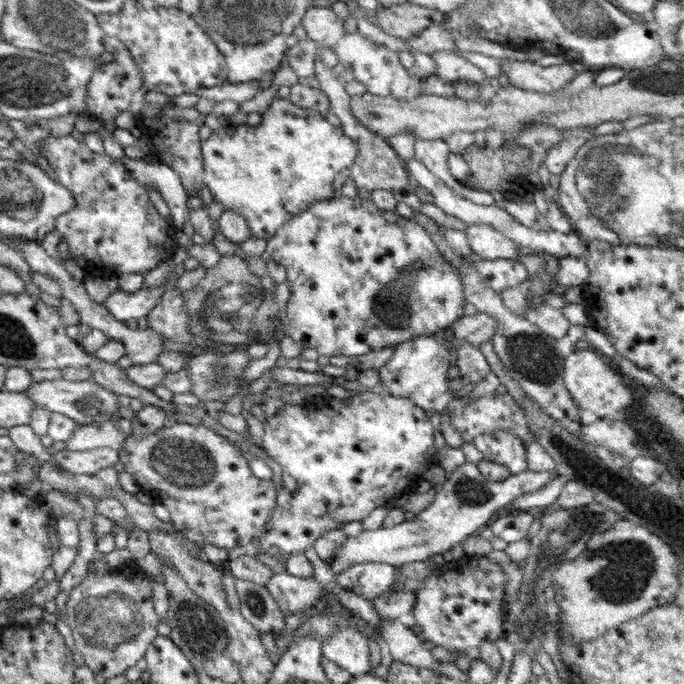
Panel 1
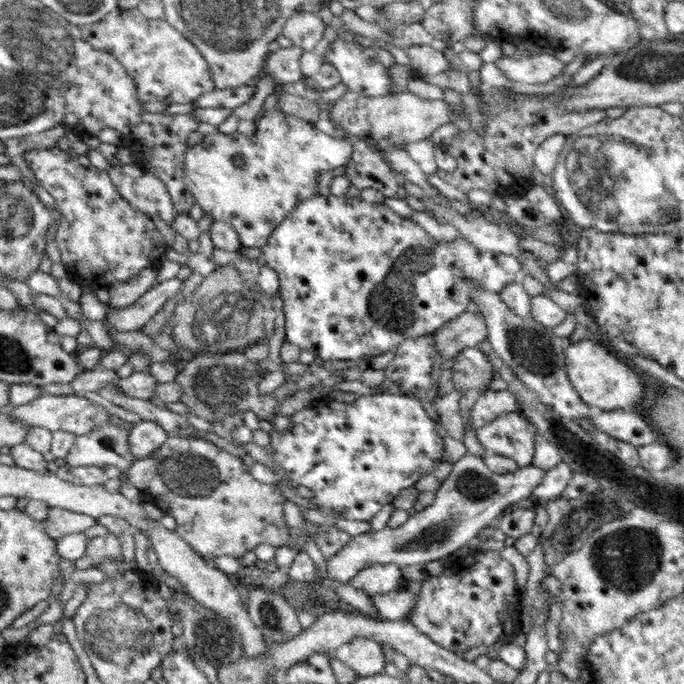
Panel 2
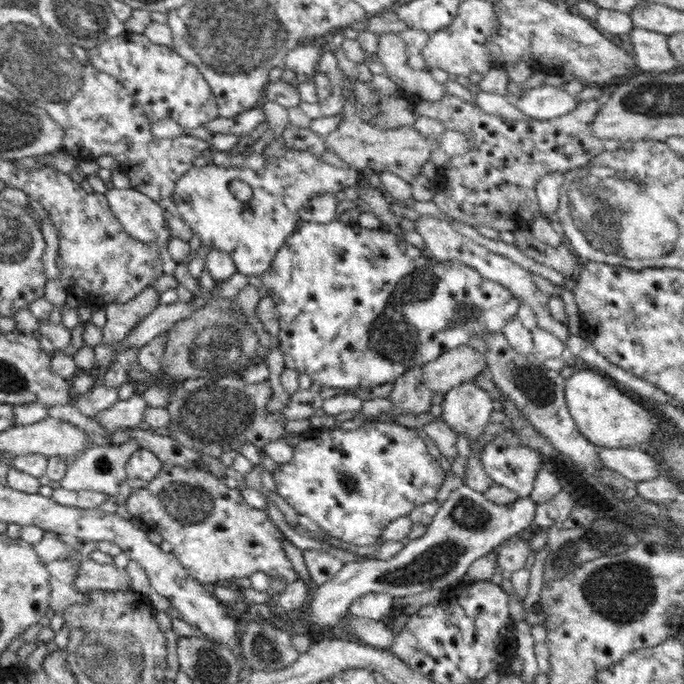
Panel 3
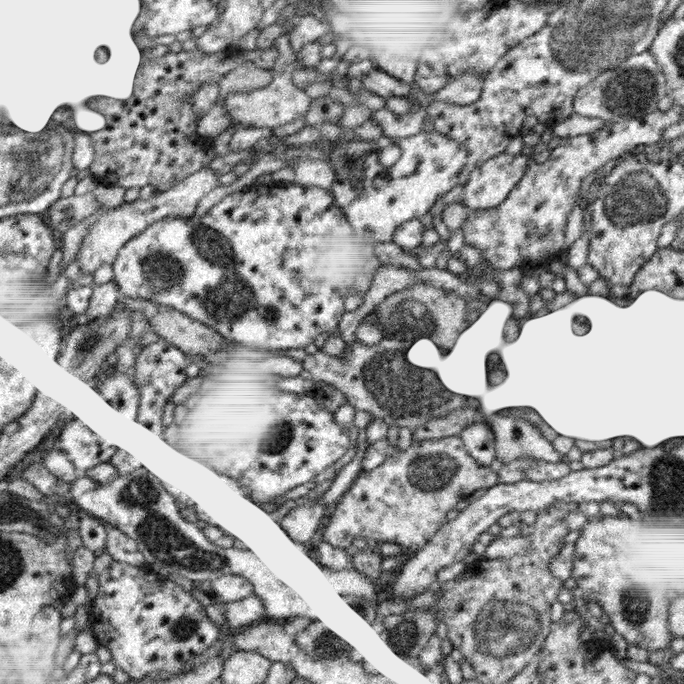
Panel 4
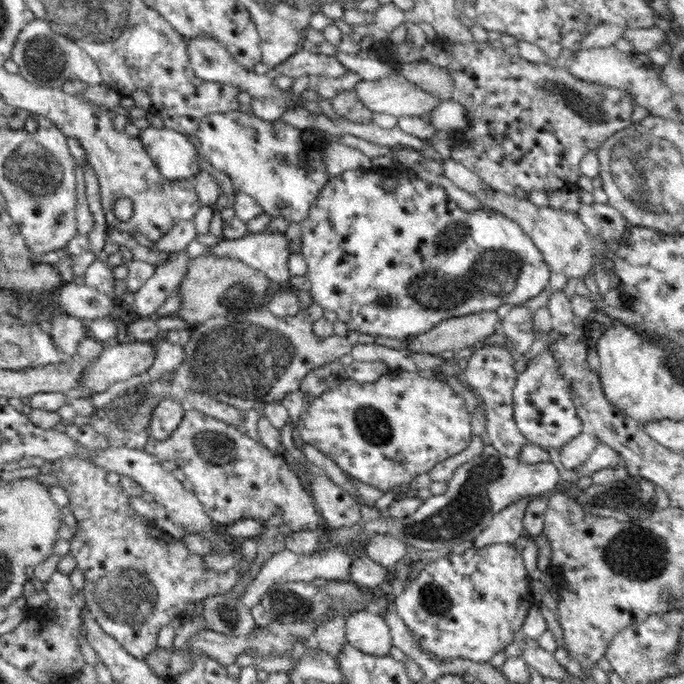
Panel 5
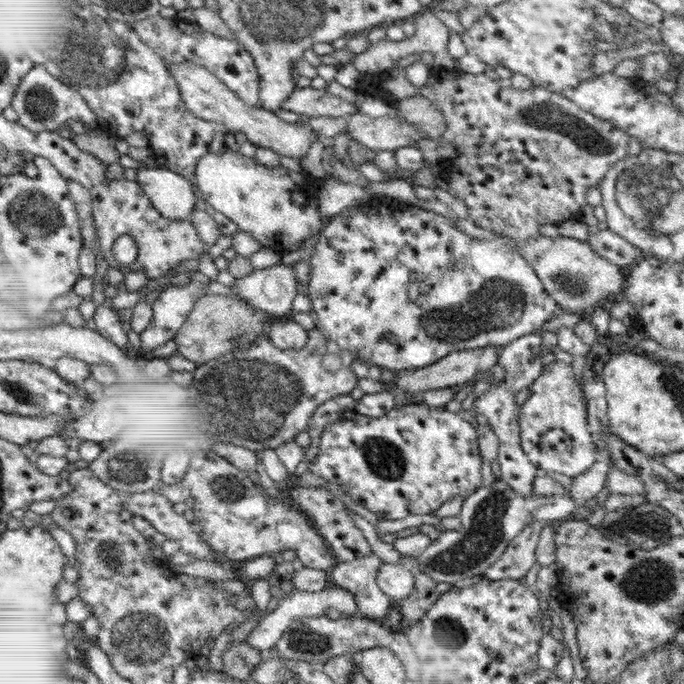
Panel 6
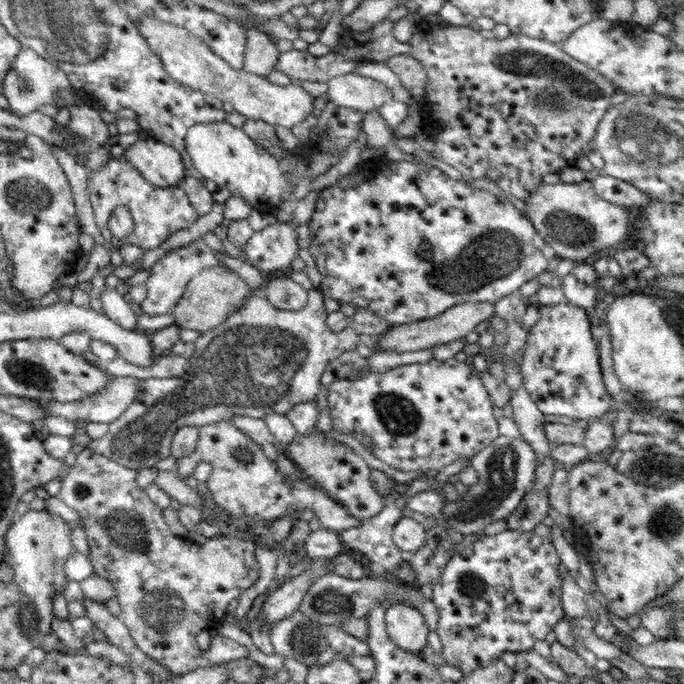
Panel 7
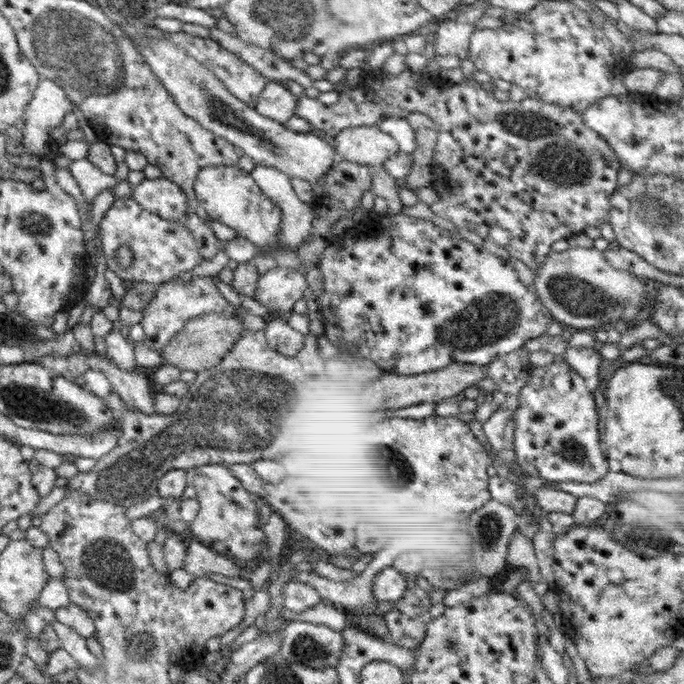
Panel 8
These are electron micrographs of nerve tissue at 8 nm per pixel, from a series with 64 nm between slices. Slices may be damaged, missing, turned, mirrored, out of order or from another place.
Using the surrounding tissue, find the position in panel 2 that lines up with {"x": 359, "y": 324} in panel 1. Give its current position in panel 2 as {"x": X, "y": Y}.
{"x": 354, "y": 325}

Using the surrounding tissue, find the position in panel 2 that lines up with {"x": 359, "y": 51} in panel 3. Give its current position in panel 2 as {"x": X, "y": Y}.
{"x": 357, "y": 22}

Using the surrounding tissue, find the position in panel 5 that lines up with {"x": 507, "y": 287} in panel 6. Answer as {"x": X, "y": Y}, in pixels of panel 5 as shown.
{"x": 504, "y": 256}

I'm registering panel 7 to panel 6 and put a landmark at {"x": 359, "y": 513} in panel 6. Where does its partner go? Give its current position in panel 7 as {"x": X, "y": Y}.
{"x": 370, "y": 472}

